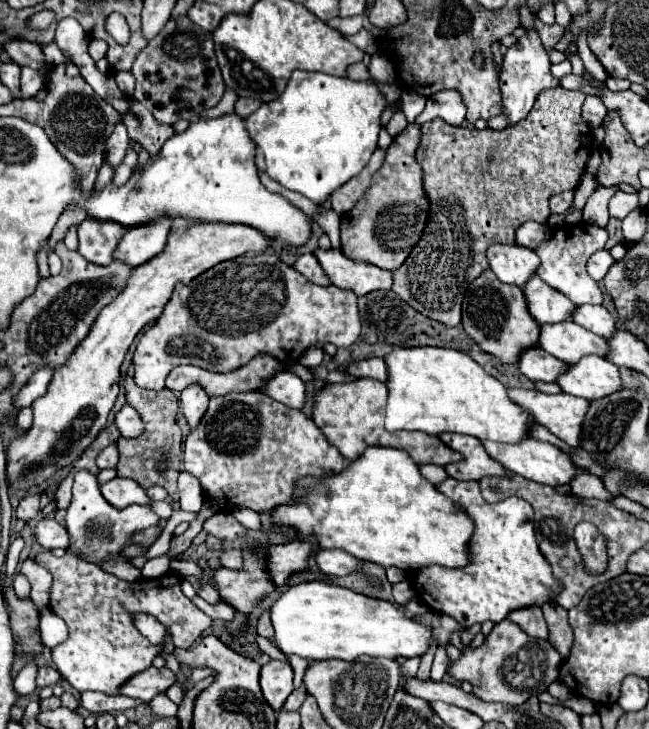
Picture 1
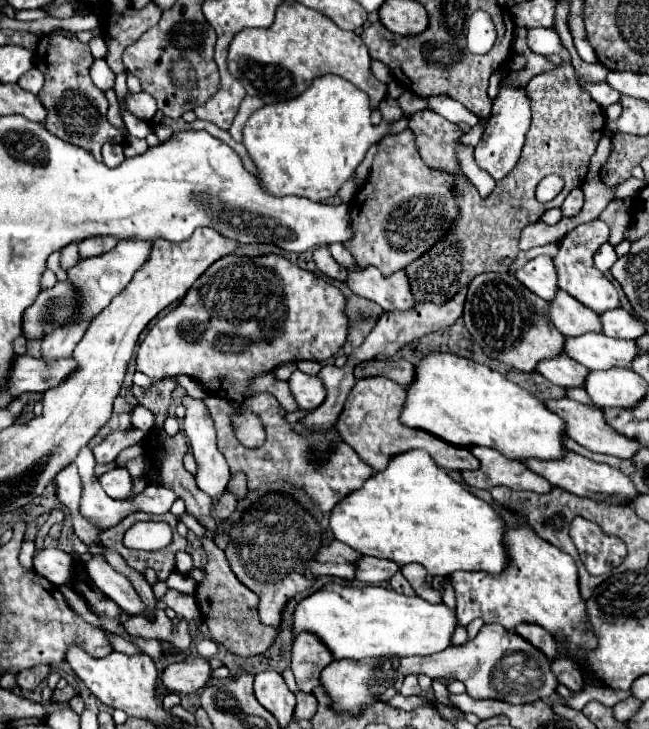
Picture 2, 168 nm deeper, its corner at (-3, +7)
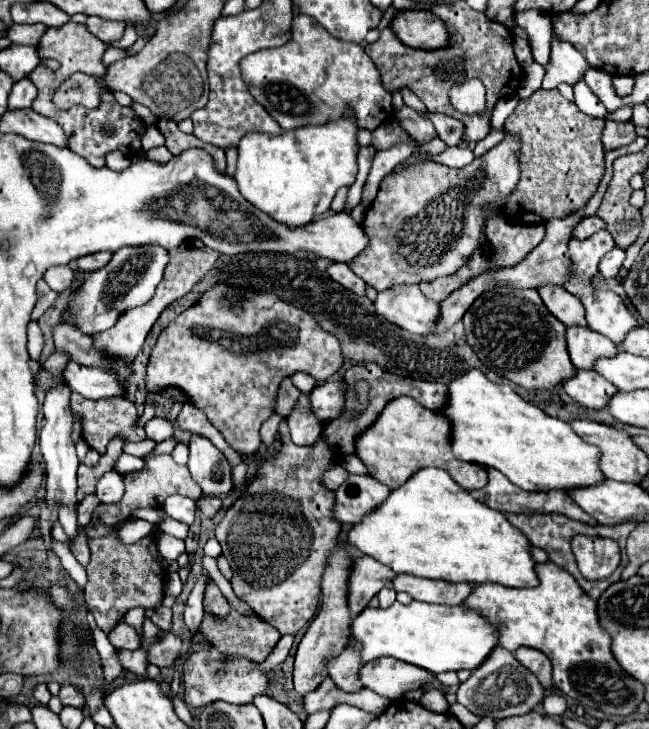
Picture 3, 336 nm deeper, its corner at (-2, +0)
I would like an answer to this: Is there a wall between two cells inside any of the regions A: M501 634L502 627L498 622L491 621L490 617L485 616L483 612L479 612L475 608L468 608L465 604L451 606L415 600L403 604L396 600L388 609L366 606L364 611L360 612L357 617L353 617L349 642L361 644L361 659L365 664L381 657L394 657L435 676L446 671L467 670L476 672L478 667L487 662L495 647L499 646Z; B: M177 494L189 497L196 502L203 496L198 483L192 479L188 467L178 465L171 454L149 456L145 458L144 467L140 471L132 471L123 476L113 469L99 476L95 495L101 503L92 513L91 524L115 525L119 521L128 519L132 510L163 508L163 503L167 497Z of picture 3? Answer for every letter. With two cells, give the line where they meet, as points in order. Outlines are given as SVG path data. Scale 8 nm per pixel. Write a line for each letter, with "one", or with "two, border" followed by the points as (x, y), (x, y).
A: one
B: two, border (123, 476), (123, 495), (113, 503), (101, 503)

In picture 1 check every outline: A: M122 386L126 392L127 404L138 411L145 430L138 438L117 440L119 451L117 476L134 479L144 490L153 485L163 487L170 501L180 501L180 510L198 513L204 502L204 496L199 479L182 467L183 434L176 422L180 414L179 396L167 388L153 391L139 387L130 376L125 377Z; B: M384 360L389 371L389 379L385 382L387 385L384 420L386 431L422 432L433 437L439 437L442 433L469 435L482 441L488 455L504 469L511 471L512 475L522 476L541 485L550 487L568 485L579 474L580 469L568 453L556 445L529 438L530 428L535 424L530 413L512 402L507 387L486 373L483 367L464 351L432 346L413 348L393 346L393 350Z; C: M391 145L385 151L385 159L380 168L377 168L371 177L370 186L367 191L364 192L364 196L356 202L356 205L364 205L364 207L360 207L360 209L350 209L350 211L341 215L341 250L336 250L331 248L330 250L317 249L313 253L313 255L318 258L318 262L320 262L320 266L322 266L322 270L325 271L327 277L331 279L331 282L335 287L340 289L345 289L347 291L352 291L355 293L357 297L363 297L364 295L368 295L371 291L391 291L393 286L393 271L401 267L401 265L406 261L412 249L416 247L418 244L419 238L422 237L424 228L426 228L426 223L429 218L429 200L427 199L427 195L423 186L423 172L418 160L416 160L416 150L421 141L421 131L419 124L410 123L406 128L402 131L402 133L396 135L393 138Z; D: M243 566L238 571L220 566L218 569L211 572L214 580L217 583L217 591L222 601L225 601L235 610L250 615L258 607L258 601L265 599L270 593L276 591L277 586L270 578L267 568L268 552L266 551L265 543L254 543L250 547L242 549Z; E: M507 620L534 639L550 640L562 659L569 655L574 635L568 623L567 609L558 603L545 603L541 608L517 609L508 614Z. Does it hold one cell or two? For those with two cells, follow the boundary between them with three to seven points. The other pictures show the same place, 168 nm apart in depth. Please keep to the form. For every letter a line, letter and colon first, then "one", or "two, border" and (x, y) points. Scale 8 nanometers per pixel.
A: two, border (183, 468), (178, 474), (179, 499)
B: two, border (528, 438), (526, 437), (514, 444), (489, 439), (482, 441)
C: two, border (341, 249), (349, 258), (369, 262), (392, 272)
D: one
E: two, border (541, 607), (545, 623), (549, 639)

